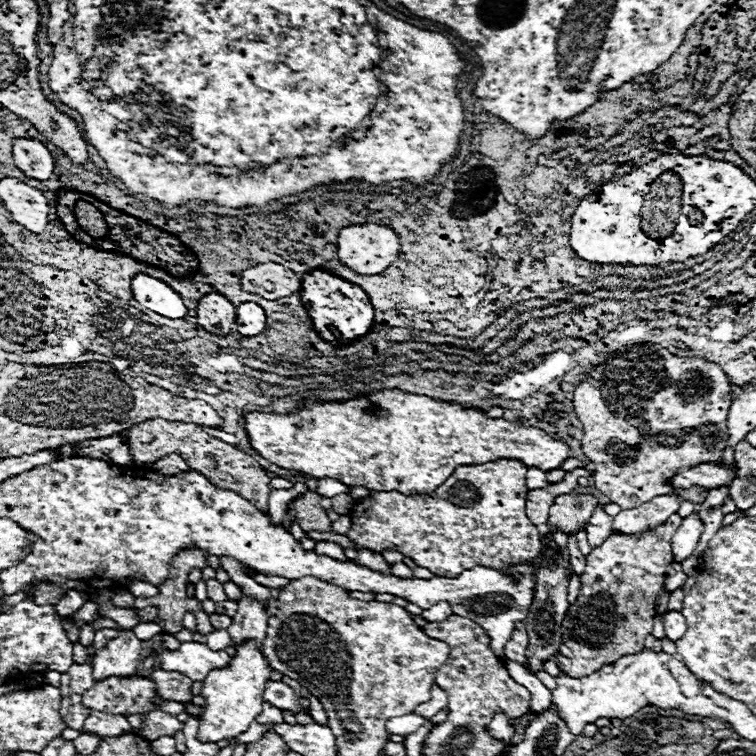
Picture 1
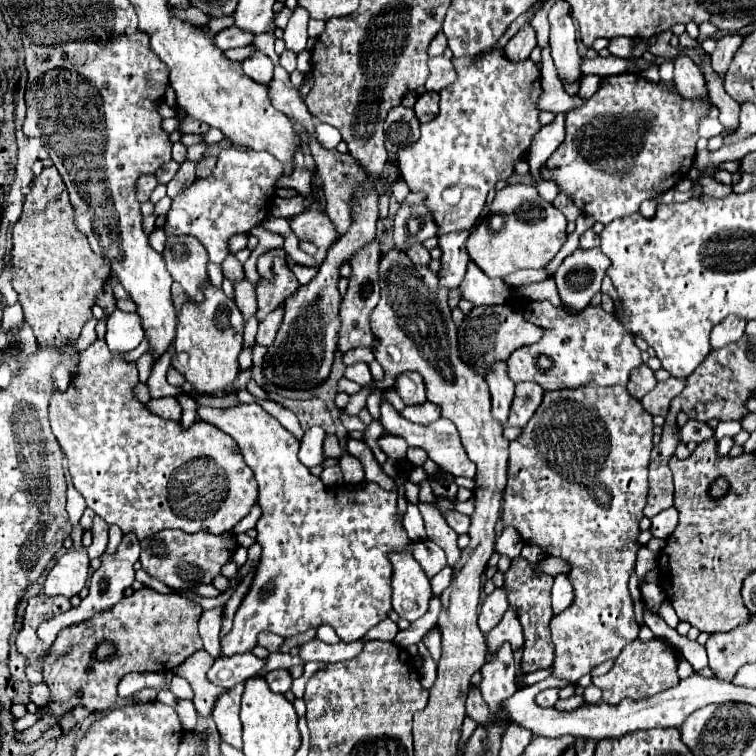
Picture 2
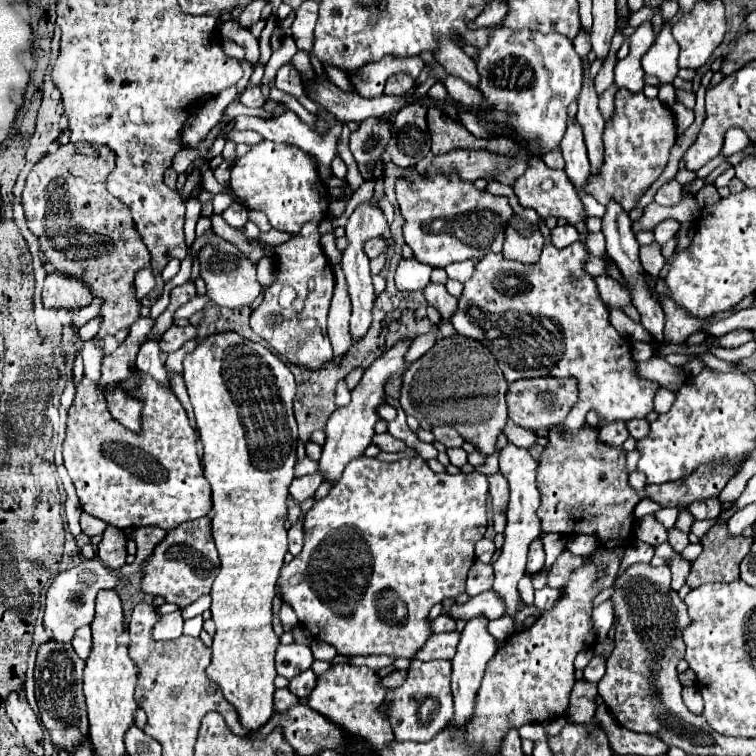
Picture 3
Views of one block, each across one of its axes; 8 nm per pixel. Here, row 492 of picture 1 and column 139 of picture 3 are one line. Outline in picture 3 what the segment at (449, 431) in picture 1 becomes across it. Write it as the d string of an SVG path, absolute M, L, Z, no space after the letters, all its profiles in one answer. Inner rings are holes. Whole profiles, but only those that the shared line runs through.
M116 388L114 392L110 392L106 396L108 400L108 408L112 412L112 416L126 426L128 430L138 432L140 430L140 410L142 410L142 402L140 400L132 400L128 396L128 392L122 392L122 388Z

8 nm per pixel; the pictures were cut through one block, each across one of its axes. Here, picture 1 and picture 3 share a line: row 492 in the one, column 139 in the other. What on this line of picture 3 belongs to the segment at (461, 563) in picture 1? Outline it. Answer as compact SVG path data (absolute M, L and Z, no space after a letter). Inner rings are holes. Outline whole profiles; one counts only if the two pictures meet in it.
M134 372L130 378L122 382L112 382L102 386L98 390L98 382L82 378L76 386L76 396L72 406L68 408L68 420L66 420L66 440L64 440L64 466L74 482L76 494L80 498L80 506L86 514L96 516L104 520L106 524L112 524L120 530L126 528L140 528L140 526L158 526L162 530L172 530L188 520L198 520L206 516L212 508L210 500L210 484L206 484L206 478L202 476L202 462L196 452L198 436L194 428L190 426L188 414L176 394L168 390L166 386L158 384L150 374L146 372ZM116 386L122 386L130 396L142 398L142 432L130 432L128 428L122 428L108 410L106 404L106 392L114 390Z

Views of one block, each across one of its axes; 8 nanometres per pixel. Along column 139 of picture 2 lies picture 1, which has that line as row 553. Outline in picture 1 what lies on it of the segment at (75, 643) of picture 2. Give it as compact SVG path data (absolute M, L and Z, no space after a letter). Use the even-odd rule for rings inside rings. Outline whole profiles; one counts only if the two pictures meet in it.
M674 514L652 534L608 536L588 554L586 570L580 578L580 596L566 614L572 616L572 628L562 630L562 646L556 654L556 662L564 674L592 674L600 666L618 662L624 654L644 650L644 640L652 634L656 618L656 598L664 590L666 568L674 562L670 544L680 524L682 518Z

